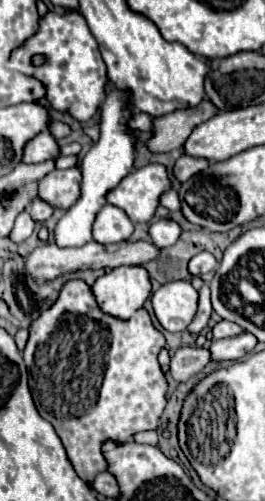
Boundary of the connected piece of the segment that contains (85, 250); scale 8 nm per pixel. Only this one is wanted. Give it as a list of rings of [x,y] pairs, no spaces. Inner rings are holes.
[[[140,239],[140,241],[122,241],[116,245],[100,245],[98,241],[90,241],[84,247],[78,249],[60,249],[56,243],[52,245],[44,245],[34,249],[28,257],[26,257],[26,269],[32,273],[32,277],[40,283],[50,281],[54,277],[58,277],[60,273],[70,273],[76,269],[84,269],[84,267],[120,267],[120,265],[138,265],[144,261],[152,261],[152,257],[156,257],[156,253],[160,253],[160,249],[156,245],[152,245],[150,239]]]

